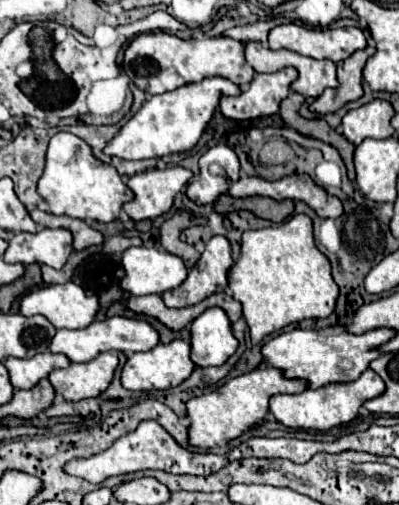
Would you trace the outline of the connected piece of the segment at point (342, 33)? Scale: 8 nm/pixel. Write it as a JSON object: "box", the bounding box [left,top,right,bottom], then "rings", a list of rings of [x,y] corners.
{"box":[269,24,367,62],"rings":[[[297,24],[275,26],[269,32],[269,48],[287,48],[309,58],[329,58],[341,62],[353,52],[367,46],[365,34],[359,28],[335,28],[335,30],[311,30]]]}

